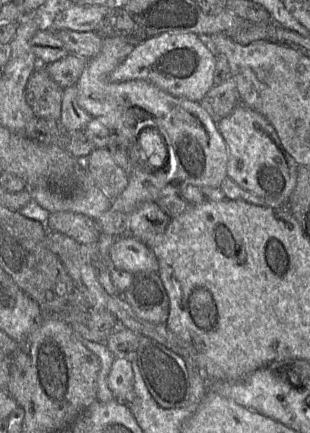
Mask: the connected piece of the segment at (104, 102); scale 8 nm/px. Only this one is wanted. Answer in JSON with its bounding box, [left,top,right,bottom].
[76,37,228,188]

